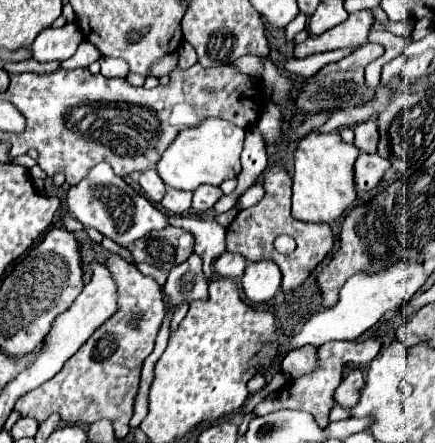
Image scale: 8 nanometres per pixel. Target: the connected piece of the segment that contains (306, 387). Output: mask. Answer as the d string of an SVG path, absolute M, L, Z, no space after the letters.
M366 339L364 343L350 343L350 341L324 343L318 351L320 365L312 373L288 383L288 387L282 391L280 401L262 401L262 403L258 403L256 409L254 409L256 415L266 415L266 413L272 413L276 409L300 409L300 411L308 411L320 423L320 427L326 427L328 425L328 413L334 405L334 391L340 385L344 363L346 361L356 363L356 359L358 359L358 363L368 363L378 355L378 351L380 351L380 341L376 341L376 339Z

